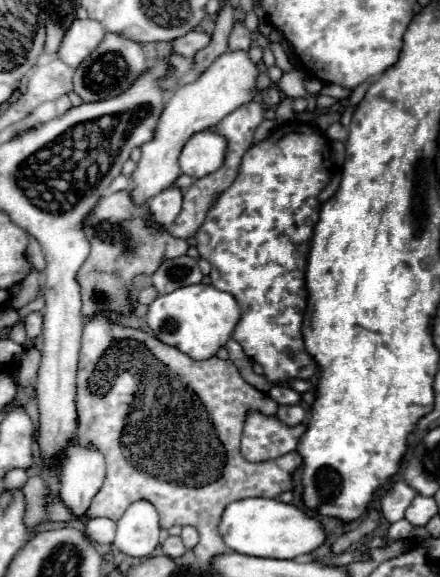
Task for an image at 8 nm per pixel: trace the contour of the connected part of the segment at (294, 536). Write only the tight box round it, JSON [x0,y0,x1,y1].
[218,498,326,560]

